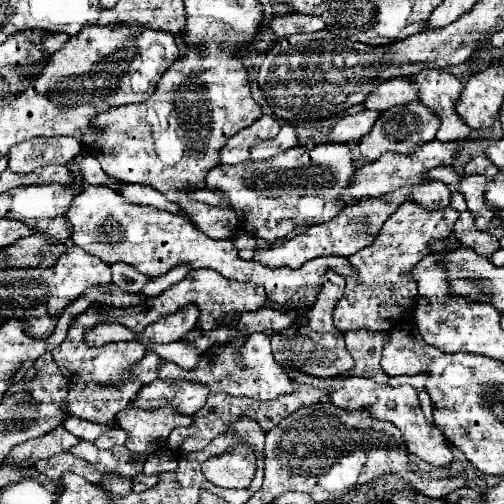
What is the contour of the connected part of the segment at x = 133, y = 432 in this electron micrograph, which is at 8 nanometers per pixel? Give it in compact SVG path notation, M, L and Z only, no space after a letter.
M124 408L120 412L120 428L128 432L126 448L130 452L152 454L154 442L166 442L166 436L178 426L192 426L192 416L182 416L174 408L160 408L156 412Z

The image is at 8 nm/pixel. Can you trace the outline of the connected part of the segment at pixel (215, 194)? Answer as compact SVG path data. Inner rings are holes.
M318 144L310 152L298 152L298 148L280 152L270 160L250 160L234 166L220 164L206 176L206 188L192 192L196 200L218 204L220 192L226 194L242 222L252 220L264 228L262 238L284 238L292 228L300 224L318 224L332 220L346 204L354 200L342 200L342 188L350 184L356 166L348 144Z

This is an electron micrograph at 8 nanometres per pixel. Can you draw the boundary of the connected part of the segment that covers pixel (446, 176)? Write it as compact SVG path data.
M436 167L426 172L426 176L433 180L444 182L448 187L456 186L460 183L461 176L456 173L453 167Z

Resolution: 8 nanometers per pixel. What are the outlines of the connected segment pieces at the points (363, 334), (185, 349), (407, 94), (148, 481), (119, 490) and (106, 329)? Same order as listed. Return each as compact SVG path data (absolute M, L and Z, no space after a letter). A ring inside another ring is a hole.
M350 330L344 334L348 352L352 354L356 366L346 376L340 376L340 380L348 376L362 376L370 378L378 384L386 384L388 376L380 368L380 354L382 346L386 342L386 332L370 332L370 330Z
M170 342L170 344L160 344L160 346L152 346L150 350L154 350L160 358L164 360L170 360L174 364L178 364L180 368L186 368L186 370L194 370L198 366L198 360L200 360L200 350L186 344L186 342Z
M386 80L386 84L380 84L374 92L370 92L370 96L366 96L364 108L388 110L412 100L418 100L418 88L410 80Z
M138 474L134 476L134 492L144 492L148 488L152 488L156 484L156 476L146 476L146 474Z
M102 476L100 486L110 494L110 496L126 496L132 492L132 482L130 478L122 476Z
M106 322L106 324L102 324L102 326L98 326L98 328L94 328L94 330L90 330L88 334L86 334L86 342L92 346L100 346L100 344L108 344L108 342L120 342L120 340L132 340L134 338L134 334L128 330L128 328L124 328L124 326L120 326L120 324L116 324L116 322Z

